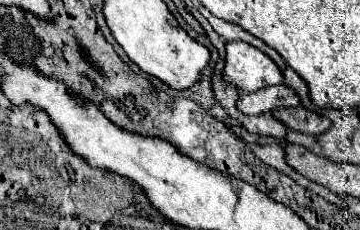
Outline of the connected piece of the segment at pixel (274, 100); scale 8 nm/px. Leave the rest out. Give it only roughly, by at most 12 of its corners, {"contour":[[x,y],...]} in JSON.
{"contour":[[285,85],[239,93],[237,109],[245,115],[273,107],[295,107],[299,99]]}

